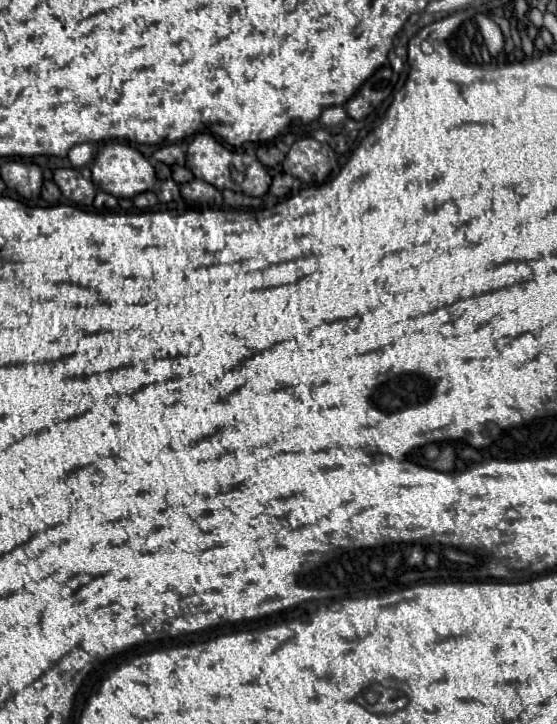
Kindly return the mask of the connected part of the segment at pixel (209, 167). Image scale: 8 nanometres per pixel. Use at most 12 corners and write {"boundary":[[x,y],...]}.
{"boundary":[[211,134],[187,148],[187,168],[217,190],[263,196],[271,176],[257,158]]}

